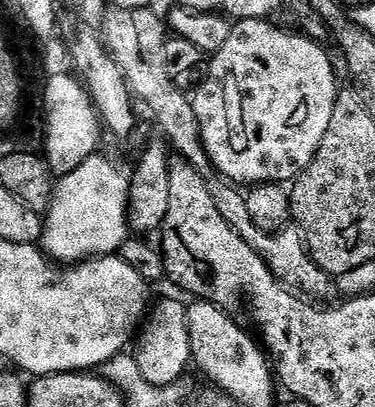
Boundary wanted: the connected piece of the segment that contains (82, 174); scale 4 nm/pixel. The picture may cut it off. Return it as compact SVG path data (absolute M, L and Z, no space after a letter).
M103 154L86 158L86 162L82 162L82 166L78 166L73 172L67 172L65 176L59 177L52 194L52 202L48 205L47 213L43 217L43 251L53 261L64 266L71 266L77 262L83 262L105 254L119 253L124 240L129 239L130 236L128 227L129 183L129 177L125 173L123 176Z

